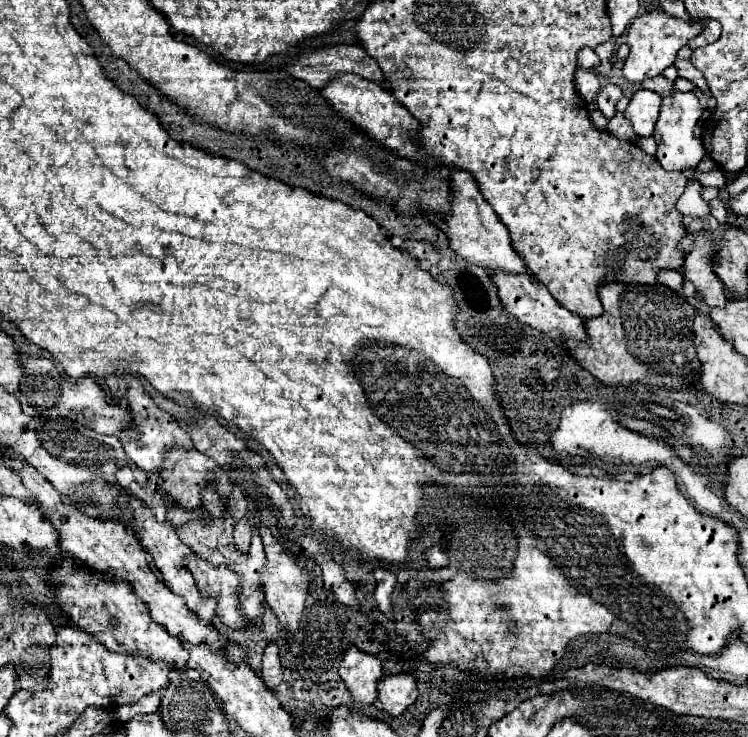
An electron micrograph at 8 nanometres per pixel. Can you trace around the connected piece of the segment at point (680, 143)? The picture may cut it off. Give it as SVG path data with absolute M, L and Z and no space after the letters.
M672 92L672 96L662 100L662 110L660 118L656 122L654 138L658 142L658 152L656 158L660 160L664 170L672 172L684 172L684 170L694 170L698 162L706 156L704 144L700 138L694 138L694 126L702 114L702 106L694 92Z

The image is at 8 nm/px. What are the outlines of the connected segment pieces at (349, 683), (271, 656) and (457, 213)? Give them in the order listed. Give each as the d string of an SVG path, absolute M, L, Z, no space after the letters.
M352 646L346 652L338 672L352 702L360 706L370 706L376 702L376 682L382 678L382 666L374 656L368 656Z
M270 642L262 654L262 680L268 690L274 690L282 682L280 650L274 642Z
M456 170L452 172L452 216L446 216L446 236L450 240L450 246L466 260L470 260L472 264L480 264L486 270L504 270L504 272L512 272L512 274L520 274L520 272L528 272L528 266L524 262L524 258L520 256L520 252L516 252L516 248L512 248L510 242L510 234L508 228L500 222L500 218L496 216L496 212L492 210L492 206L484 200L474 176L470 176L468 170Z

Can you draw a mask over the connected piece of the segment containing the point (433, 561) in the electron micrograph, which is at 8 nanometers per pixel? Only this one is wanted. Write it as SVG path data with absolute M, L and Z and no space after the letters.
M434 546L426 552L426 558L428 558L428 564L434 566L434 568L440 568L440 566L446 566L448 564L448 556L444 552L444 548L440 546Z

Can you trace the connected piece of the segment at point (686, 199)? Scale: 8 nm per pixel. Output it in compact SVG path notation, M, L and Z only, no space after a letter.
M688 178L688 184L686 184L676 208L684 216L690 216L690 218L706 218L706 216L710 216L710 204L702 198L702 190L704 190L704 186L698 180Z

